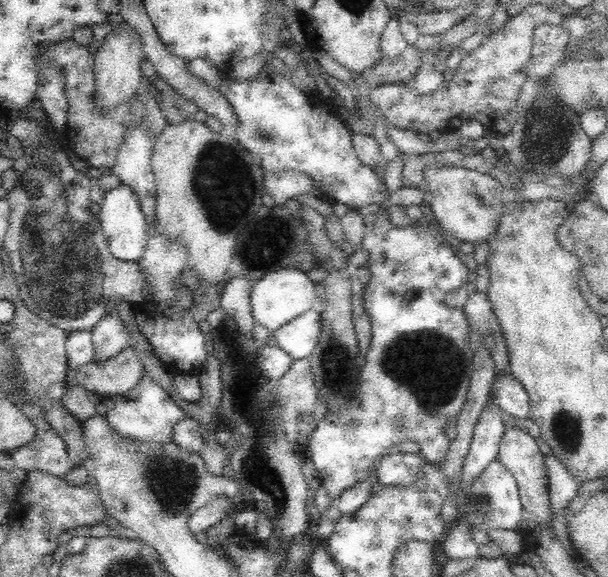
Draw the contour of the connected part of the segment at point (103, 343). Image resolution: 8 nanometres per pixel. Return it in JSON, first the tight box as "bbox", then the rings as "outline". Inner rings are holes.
{"bbox":[92,314,129,362],"outline":[[[105,314],[92,329],[93,360],[104,362],[129,347],[129,331],[118,314]]]}

